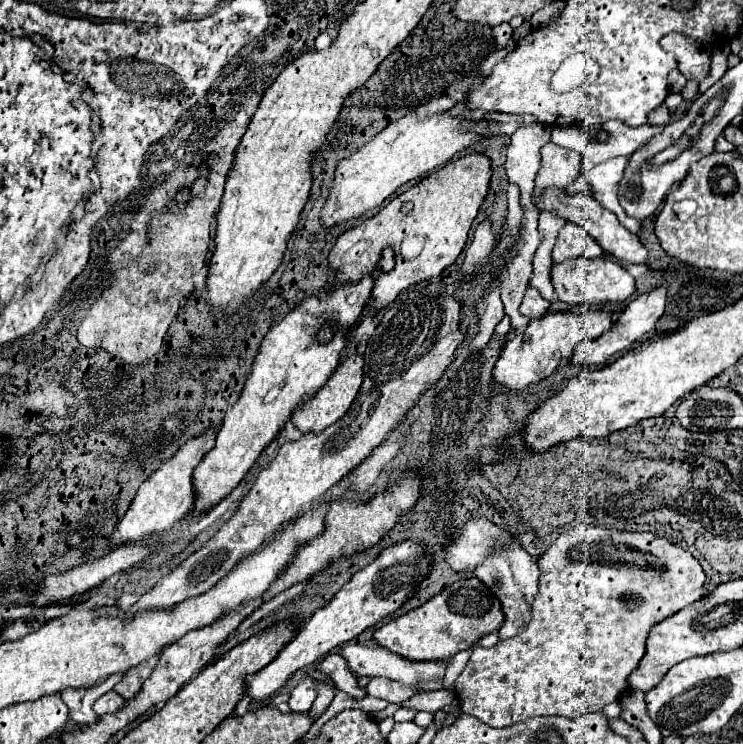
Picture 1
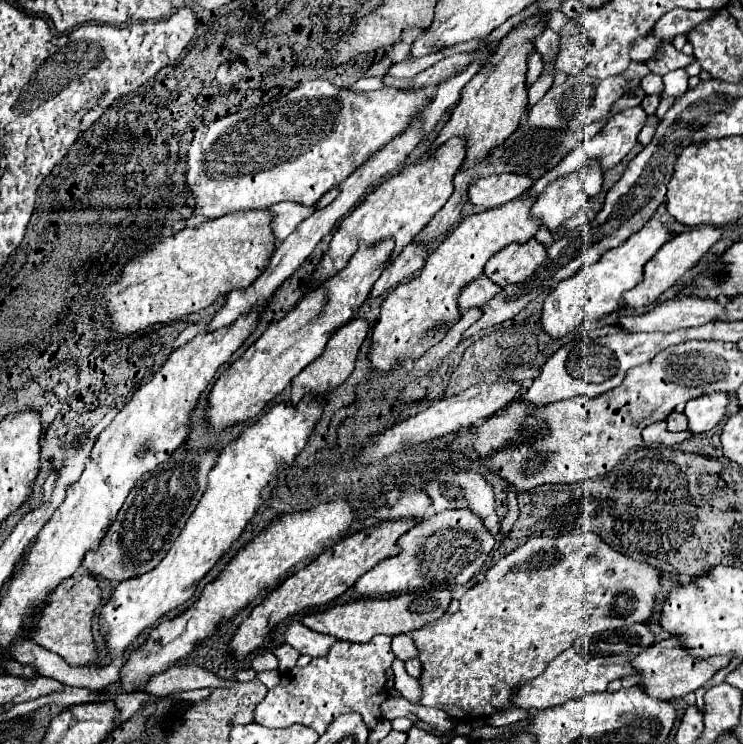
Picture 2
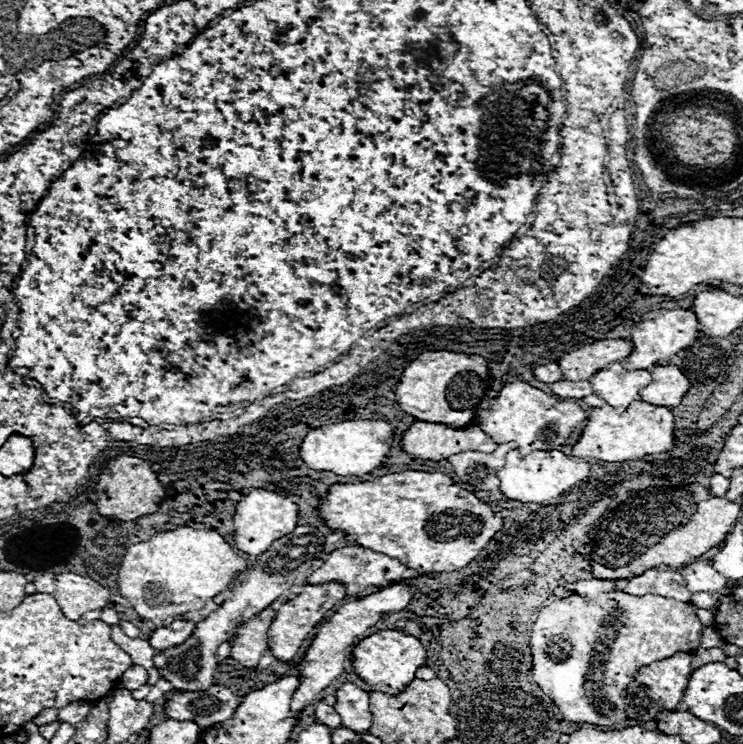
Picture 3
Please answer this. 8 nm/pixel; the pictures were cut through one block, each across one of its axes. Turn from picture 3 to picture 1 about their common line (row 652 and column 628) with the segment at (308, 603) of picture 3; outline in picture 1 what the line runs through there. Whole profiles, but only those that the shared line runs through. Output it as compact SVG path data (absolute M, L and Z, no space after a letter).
M570 258L560 264L552 264L552 286L558 300L566 304L608 304L622 302L634 294L634 278L616 262L604 258Z

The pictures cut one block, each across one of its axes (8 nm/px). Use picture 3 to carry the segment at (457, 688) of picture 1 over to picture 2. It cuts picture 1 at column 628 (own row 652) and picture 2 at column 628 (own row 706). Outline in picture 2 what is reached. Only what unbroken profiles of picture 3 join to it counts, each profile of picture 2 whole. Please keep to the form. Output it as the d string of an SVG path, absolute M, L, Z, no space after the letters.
M582 532L582 534L566 534L566 536L558 536L558 538L530 538L524 546L518 546L514 552L510 552L508 556L498 560L486 572L484 580L478 582L474 588L470 588L460 598L460 610L456 614L448 614L446 612L434 624L428 624L428 626L424 626L420 630L414 630L410 634L410 638L414 640L414 646L418 648L418 660L422 664L422 674L418 678L420 680L420 688L422 688L420 704L444 710L450 718L454 718L458 722L480 720L480 718L488 718L490 714L494 714L498 710L508 710L508 694L512 694L512 690L516 690L516 686L520 686L520 682L532 680L538 674L542 674L544 668L548 666L548 662L552 658L556 658L560 652L564 652L578 636L592 636L592 634L601 634L604 630L620 628L624 624L646 622L650 618L650 614L652 614L652 606L654 606L658 590L660 590L660 572L656 568L650 568L646 564L640 564L640 562L636 562L636 560L616 552L614 548L604 544L598 534Z

